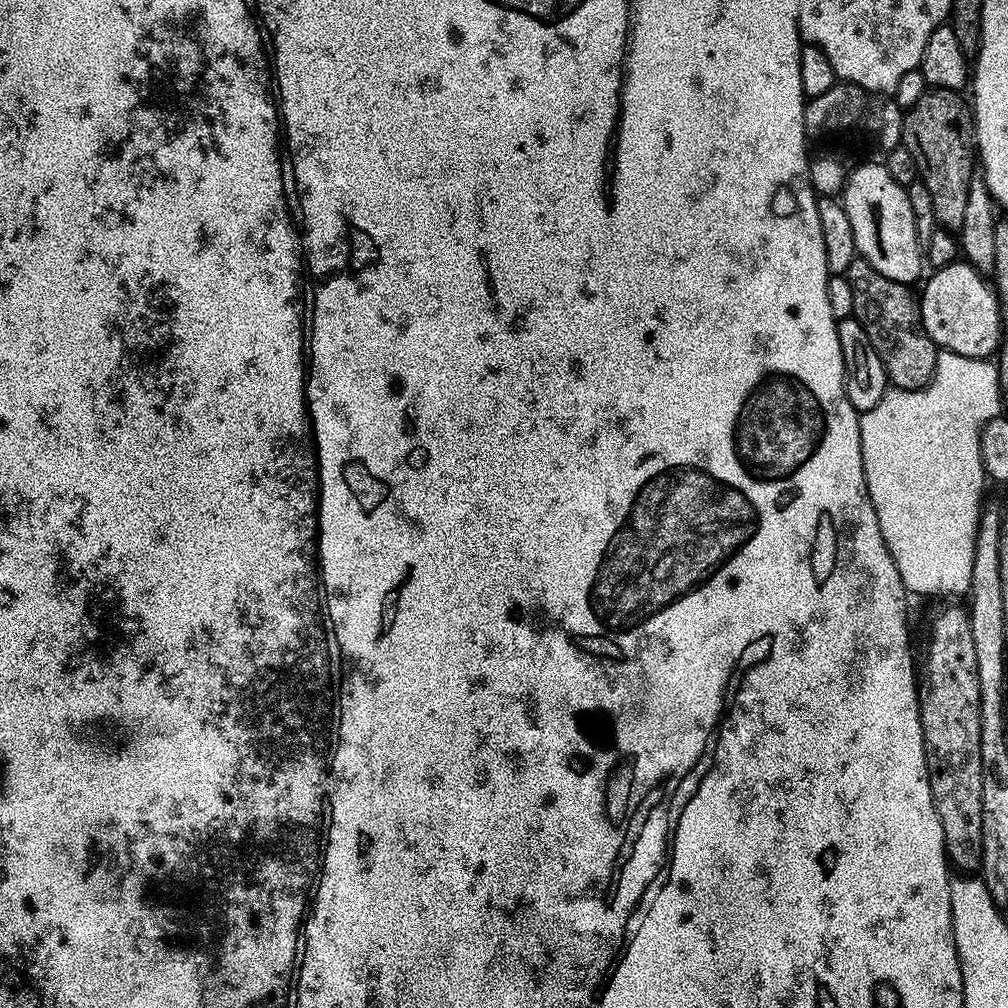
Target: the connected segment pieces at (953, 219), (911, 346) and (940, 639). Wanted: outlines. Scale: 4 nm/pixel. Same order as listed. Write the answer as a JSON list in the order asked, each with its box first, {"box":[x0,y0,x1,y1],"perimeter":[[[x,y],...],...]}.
[{"box":[900,88,978,230],"perimeter":[[[945,88],[924,90],[924,93],[912,104],[912,109],[904,112],[904,125],[900,131],[902,146],[910,150],[910,158],[914,158],[914,166],[918,179],[930,190],[930,198],[934,198],[934,215],[936,223],[944,230],[959,230],[962,220],[966,218],[966,198],[970,195],[970,180],[978,168],[976,147],[976,125],[974,113],[968,109],[960,92],[951,92]]]},{"box":[846,258,938,392],"perimeter":[[[863,258],[856,259],[846,273],[850,282],[850,290],[854,290],[854,310],[852,316],[866,330],[870,337],[870,346],[878,350],[878,358],[882,358],[882,366],[888,375],[888,382],[891,387],[905,388],[911,392],[918,392],[929,387],[932,375],[936,372],[936,355],[938,349],[936,344],[926,334],[922,314],[920,313],[920,302],[917,293],[911,287],[902,282],[894,282],[894,278],[886,278],[886,274],[878,274],[870,262]]]},{"box":[920,608,982,874],"perimeter":[[[944,608],[928,628],[928,653],[922,668],[920,721],[924,731],[924,757],[928,763],[928,781],[932,791],[934,810],[942,822],[944,851],[951,867],[960,874],[981,871],[982,848],[982,746],[980,745],[980,691],[978,690],[978,658],[974,658],[972,622],[967,611]]]}]

